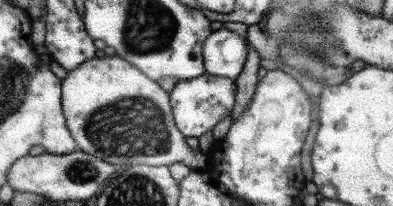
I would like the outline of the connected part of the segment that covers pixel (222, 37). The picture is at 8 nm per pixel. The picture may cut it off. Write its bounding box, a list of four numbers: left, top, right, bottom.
[204,28,249,81]

